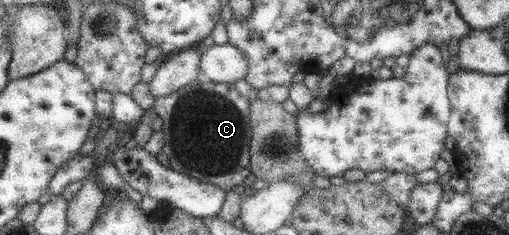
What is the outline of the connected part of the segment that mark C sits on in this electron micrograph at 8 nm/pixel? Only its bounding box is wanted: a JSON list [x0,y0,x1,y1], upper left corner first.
[153,83,250,189]

